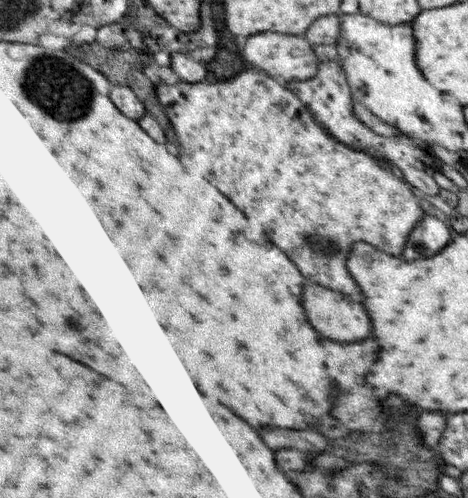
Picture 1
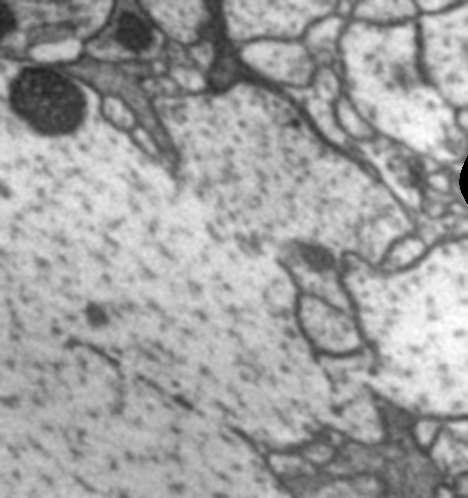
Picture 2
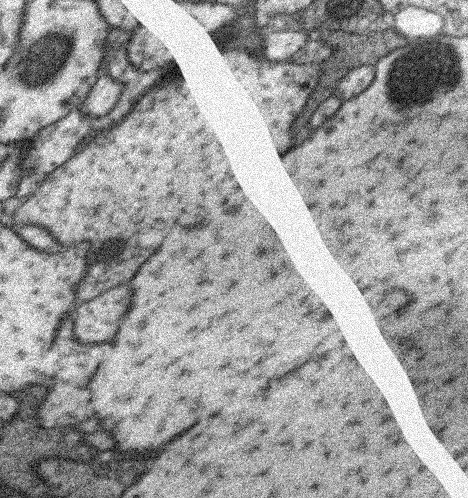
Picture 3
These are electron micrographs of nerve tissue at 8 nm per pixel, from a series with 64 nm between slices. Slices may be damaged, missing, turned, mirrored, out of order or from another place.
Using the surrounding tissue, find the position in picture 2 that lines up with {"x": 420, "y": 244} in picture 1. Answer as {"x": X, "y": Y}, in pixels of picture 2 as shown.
{"x": 399, "y": 257}

